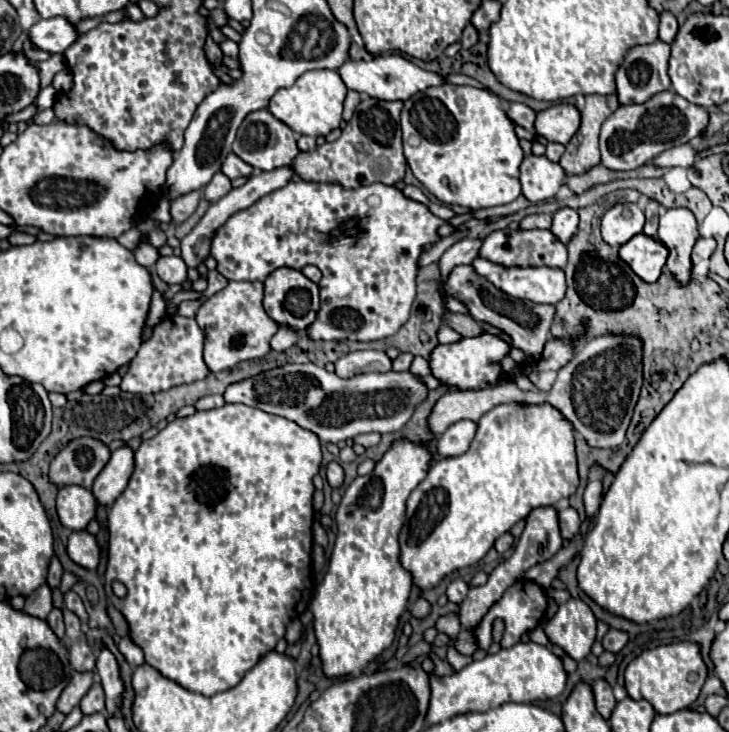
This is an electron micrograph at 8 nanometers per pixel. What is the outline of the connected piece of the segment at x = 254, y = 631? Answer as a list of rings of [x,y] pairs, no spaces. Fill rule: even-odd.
[[[226,403],[220,409],[196,411],[190,417],[174,419],[156,437],[142,441],[142,445],[134,453],[134,459],[136,459],[136,469],[130,477],[130,483],[122,491],[122,495],[114,501],[108,513],[108,533],[110,533],[108,553],[110,549],[112,553],[108,555],[108,567],[104,573],[106,595],[112,601],[112,605],[126,617],[130,625],[130,637],[138,647],[142,647],[148,665],[156,667],[164,677],[180,683],[190,691],[202,695],[214,695],[218,691],[226,691],[238,685],[244,673],[252,669],[264,653],[276,647],[278,639],[284,637],[288,623],[294,617],[302,615],[310,605],[310,597],[312,597],[310,553],[313,547],[314,521],[313,479],[320,471],[320,463],[322,463],[320,439],[312,431],[302,429],[300,425],[296,425],[286,417],[270,415],[242,403]],[[114,579],[126,585],[128,589],[126,599],[118,599],[112,593],[110,585]]]

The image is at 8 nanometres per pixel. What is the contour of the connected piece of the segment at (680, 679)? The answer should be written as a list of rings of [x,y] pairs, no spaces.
[[[680,641],[670,645],[660,645],[656,649],[646,649],[626,667],[626,691],[632,699],[646,699],[650,705],[666,715],[686,709],[700,695],[700,689],[708,677],[708,667],[702,659],[700,645],[692,641]]]

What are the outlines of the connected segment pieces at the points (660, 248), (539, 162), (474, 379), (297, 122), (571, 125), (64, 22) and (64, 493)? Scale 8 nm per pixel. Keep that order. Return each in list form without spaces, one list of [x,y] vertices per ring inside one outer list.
[[[638,233],[620,247],[620,257],[632,267],[638,277],[654,283],[666,265],[668,249],[658,239]]]
[[[526,155],[520,165],[522,195],[532,201],[546,201],[556,197],[564,183],[564,169],[560,163],[550,161],[546,155]]]
[[[482,331],[476,337],[462,337],[456,343],[450,345],[436,345],[430,351],[430,371],[432,375],[444,385],[444,387],[454,387],[458,391],[478,391],[478,389],[486,389],[486,387],[496,387],[506,383],[506,373],[502,369],[502,359],[510,355],[510,345],[500,339],[494,333]]]
[[[306,71],[296,79],[292,87],[276,91],[276,95],[270,99],[270,113],[296,133],[314,137],[328,135],[342,121],[342,101],[346,97],[346,91],[348,89],[336,71]]]
[[[558,103],[538,113],[536,131],[548,141],[566,145],[580,129],[580,111],[572,103]]]
[[[66,17],[40,19],[30,27],[30,39],[46,53],[64,53],[78,39],[78,29]]]
[[[68,485],[58,491],[56,509],[60,523],[68,529],[82,531],[86,525],[96,517],[98,501],[92,495],[92,491],[80,487],[80,485]]]

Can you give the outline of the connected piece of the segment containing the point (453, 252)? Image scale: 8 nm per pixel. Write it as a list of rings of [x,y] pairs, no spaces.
[[[472,235],[456,241],[440,257],[440,273],[446,273],[446,269],[452,269],[454,265],[460,265],[460,263],[472,263],[474,257],[478,257],[480,245],[482,245],[482,239],[472,237]]]

